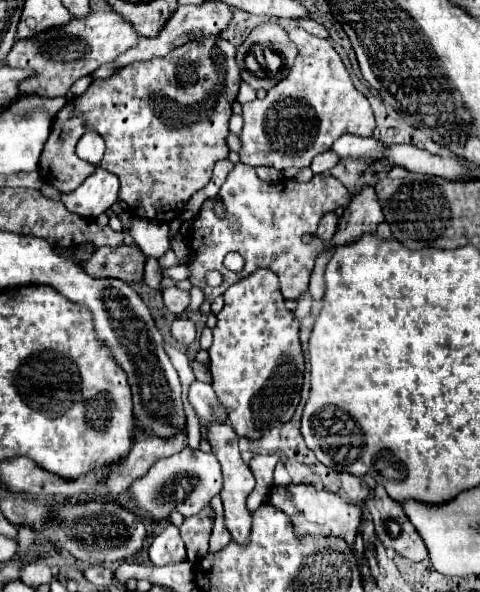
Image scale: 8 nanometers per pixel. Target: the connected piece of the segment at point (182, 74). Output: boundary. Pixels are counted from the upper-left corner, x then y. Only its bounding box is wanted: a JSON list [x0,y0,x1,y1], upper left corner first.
[39,37,241,223]

